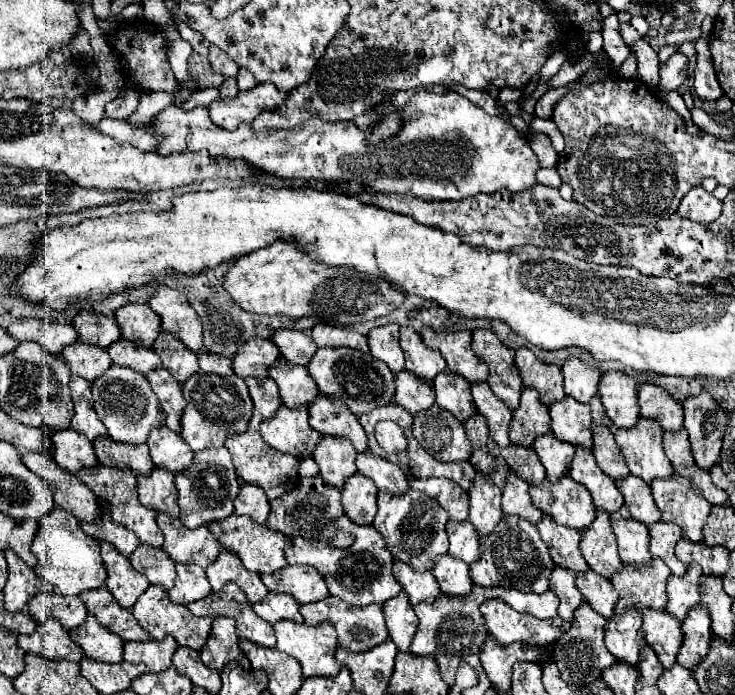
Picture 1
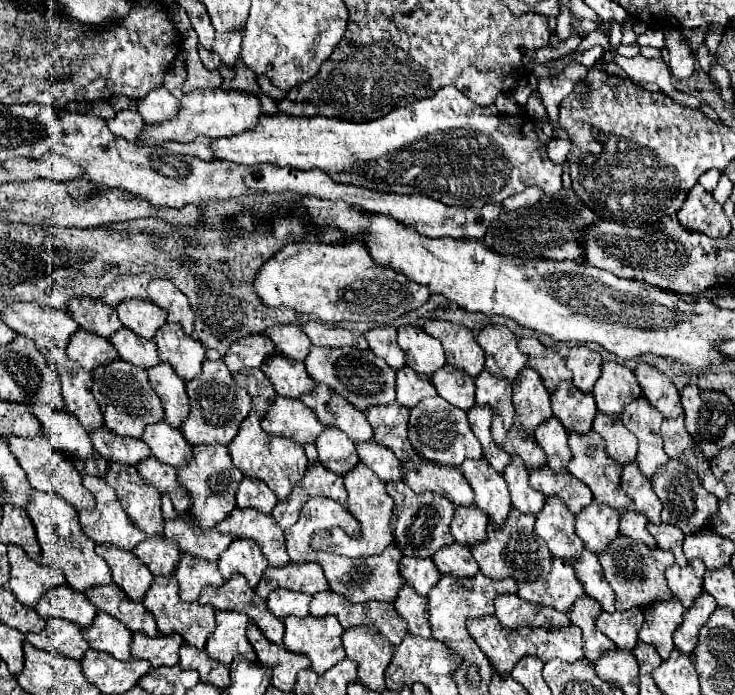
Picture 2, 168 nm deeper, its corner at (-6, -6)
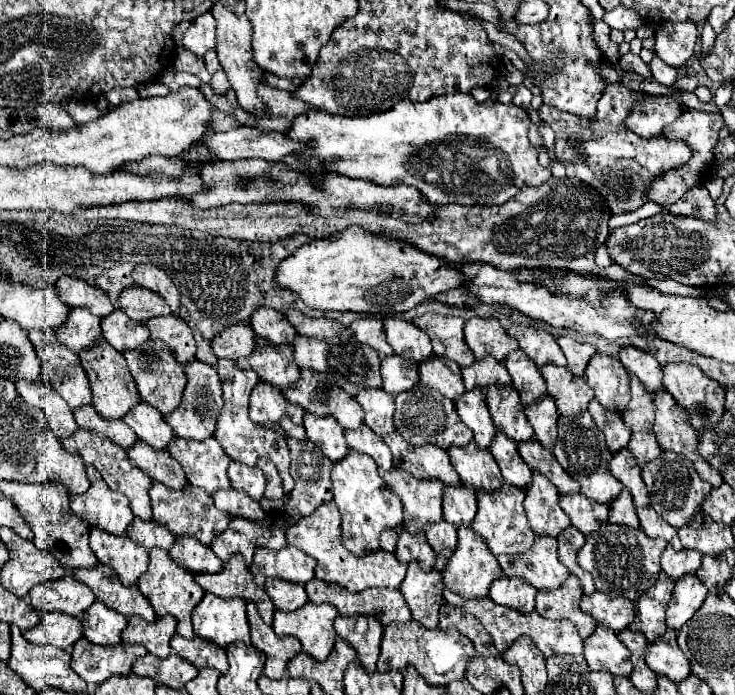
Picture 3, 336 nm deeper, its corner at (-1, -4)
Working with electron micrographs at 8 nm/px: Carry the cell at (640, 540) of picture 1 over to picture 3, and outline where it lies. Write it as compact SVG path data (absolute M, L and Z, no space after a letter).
M623 488L621 494L611 502L611 506L609 506L609 522L639 528L637 512L635 512L635 506L633 506L633 500L631 500L627 488Z

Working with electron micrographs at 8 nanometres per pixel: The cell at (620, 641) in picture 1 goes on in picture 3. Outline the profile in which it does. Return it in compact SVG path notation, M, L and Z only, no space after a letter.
M601 592L581 598L581 610L589 612L597 622L607 624L613 632L621 632L635 618L635 604L625 598L609 598Z

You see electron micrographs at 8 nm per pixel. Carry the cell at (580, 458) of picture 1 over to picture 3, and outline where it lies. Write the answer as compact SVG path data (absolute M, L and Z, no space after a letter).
M581 412L577 416L559 416L559 436L553 454L563 470L579 482L581 494L589 496L591 500L609 504L617 498L617 492L621 492L623 484L609 470L609 460L613 458L613 454L609 452L603 432L597 428L589 412Z

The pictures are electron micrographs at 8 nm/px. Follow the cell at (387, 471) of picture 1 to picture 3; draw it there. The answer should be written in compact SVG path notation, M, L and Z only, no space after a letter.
M361 424L361 428L357 428L357 430L345 430L345 438L347 438L347 446L351 450L369 454L379 464L379 468L389 470L393 466L391 464L393 456L389 452L389 446L369 426Z

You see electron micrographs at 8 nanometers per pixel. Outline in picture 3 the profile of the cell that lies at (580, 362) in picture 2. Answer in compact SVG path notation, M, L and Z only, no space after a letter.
M559 336L557 344L561 346L565 358L567 358L567 368L575 374L575 376L583 376L585 372L585 364L589 362L589 358L597 352L595 346L591 344L581 344L569 336Z

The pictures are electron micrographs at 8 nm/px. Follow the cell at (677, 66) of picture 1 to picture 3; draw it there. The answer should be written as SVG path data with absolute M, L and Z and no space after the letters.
M679 22L679 24L661 24L655 32L655 54L673 68L683 66L691 56L697 40L695 22Z

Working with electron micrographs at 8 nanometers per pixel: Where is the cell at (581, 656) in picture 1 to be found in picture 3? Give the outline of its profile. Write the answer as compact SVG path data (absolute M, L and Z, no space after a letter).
M571 574L569 580L565 580L557 590L539 590L535 610L545 618L553 618L553 620L569 618L569 620L573 620L577 630L579 630L579 636L585 640L593 632L595 620L579 608L581 596L583 596L581 584L579 584L577 576Z

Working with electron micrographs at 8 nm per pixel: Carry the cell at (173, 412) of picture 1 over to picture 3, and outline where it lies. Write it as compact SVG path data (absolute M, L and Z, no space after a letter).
M147 340L141 348L127 350L123 352L123 356L137 384L137 392L145 404L157 408L161 414L169 414L181 404L181 394L185 390L187 378L185 378L183 366L173 358L173 352L161 340Z

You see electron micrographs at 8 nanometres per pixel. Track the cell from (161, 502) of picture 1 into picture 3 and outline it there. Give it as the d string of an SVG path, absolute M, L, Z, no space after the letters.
M135 440L135 444L127 448L127 454L141 470L165 486L183 488L187 484L183 468L177 464L177 460L171 458L169 450L155 450L149 448L149 444L143 440Z

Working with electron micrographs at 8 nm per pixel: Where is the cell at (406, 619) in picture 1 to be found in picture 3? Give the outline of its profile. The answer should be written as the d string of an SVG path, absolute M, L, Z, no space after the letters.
M411 562L407 576L401 584L401 594L405 596L413 620L421 622L425 628L435 628L439 622L439 608L443 604L441 588L443 576L437 570L425 572L419 562Z

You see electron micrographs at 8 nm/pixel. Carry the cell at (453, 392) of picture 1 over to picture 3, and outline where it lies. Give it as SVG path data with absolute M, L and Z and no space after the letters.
M429 356L425 362L421 362L419 380L421 384L439 390L451 400L457 400L457 396L465 392L459 364L453 360L445 360L443 356Z

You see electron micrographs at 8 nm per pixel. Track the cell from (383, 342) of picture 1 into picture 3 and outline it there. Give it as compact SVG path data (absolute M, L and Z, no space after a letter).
M379 318L355 320L349 328L353 330L355 338L361 344L367 344L367 346L375 348L379 356L391 356L393 354L393 348L385 340L385 330L383 330L383 324L381 324Z

